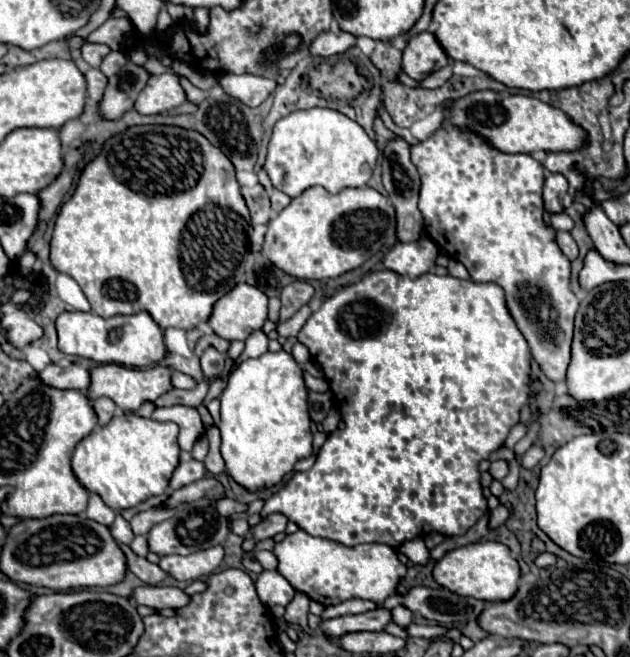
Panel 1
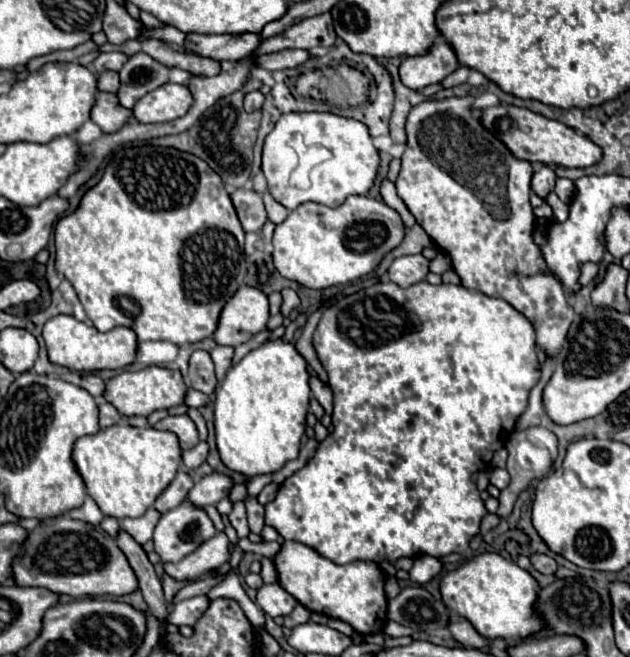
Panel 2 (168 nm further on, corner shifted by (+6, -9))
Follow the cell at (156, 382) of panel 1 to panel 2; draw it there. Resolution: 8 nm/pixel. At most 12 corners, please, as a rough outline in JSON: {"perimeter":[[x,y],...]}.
{"perimeter":[[148,366],[110,378],[104,400],[122,416],[182,404],[178,370]]}

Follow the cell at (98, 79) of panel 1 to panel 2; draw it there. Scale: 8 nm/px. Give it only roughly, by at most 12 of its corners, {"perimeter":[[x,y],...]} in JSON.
{"perimeter":[[98,92],[90,118],[104,132],[116,132],[132,112],[116,94]]}

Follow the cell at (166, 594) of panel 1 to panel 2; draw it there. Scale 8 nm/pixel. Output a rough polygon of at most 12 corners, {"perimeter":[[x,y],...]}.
{"perimeter":[[206,596],[172,606],[166,622],[192,626],[208,606]]}

